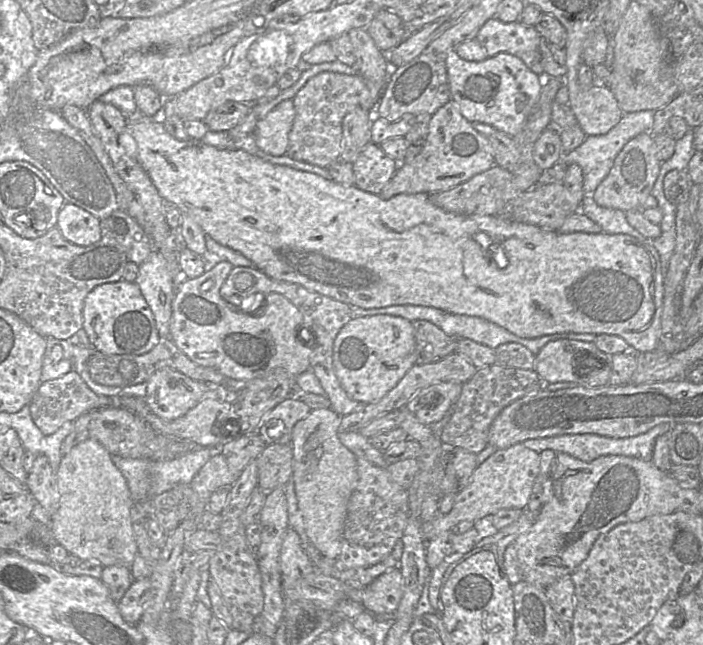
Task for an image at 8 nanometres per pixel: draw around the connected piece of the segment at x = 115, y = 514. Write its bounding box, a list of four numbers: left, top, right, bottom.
[49,437,138,567]

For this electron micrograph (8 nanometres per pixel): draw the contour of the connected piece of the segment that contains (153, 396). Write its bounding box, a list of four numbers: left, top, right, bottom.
[144,367,213,421]

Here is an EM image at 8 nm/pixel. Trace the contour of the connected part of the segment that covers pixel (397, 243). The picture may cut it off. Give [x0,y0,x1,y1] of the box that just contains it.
[127,114,664,353]

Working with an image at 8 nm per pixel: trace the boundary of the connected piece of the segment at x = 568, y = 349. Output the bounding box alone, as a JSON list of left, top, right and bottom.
[534,339,611,386]

